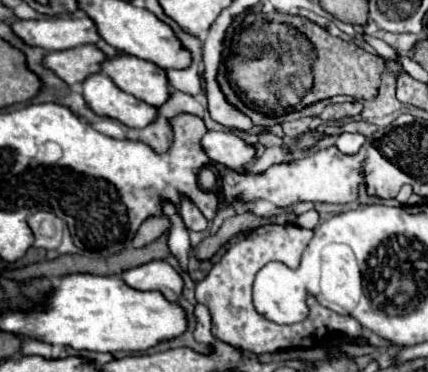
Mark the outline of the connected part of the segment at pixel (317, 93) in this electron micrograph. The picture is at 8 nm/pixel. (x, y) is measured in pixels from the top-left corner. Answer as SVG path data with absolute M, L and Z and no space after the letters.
M299 18L299 28L303 30L303 34L315 44L317 48L317 62L313 66L313 76L315 76L315 84L313 88L307 92L307 96L301 100L301 108L305 106L311 106L319 100L325 100L325 98L333 98L337 94L345 94L345 96L351 96L353 100L369 100L369 96L373 98L375 94L369 94L369 84L377 84L379 80L379 74L383 70L383 60L379 56L373 56L369 52L365 52L363 48L355 46L353 42L345 42L341 38L335 38L331 36L325 28L317 26L315 22L311 20L303 20Z

